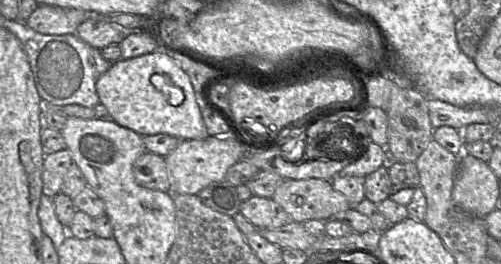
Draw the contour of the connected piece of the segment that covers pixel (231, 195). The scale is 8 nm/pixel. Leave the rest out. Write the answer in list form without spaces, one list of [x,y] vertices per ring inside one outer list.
[[[226,181],[216,182],[202,189],[197,196],[204,205],[211,209],[228,216],[234,216],[240,212],[242,203],[236,187]]]

